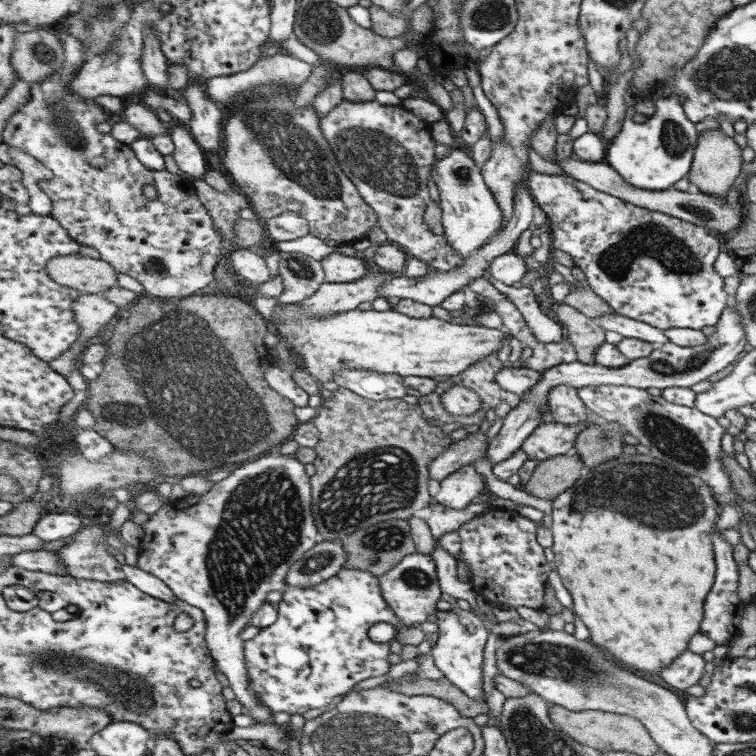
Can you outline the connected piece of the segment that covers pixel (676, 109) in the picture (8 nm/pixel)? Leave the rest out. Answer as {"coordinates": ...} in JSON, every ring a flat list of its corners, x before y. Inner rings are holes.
{"coordinates":[[630,84,625,92,625,100,627,100,627,116,623,122,621,132,611,141,608,142,608,152,606,161,617,172,624,176,624,179,629,184,637,188,644,188,645,190,659,191,672,188,677,180,687,176,688,171,691,170,692,156,695,154,697,138,699,138,699,126,694,124,684,115,682,104,679,97,663,97,654,100,655,111,653,115,649,116,644,123,635,123,631,119,634,114,632,105,639,99,636,87]]}

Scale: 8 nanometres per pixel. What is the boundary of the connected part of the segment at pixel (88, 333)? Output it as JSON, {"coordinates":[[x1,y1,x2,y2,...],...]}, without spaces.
{"coordinates":[[101,293,81,295,73,302,75,320,82,328,77,341,90,340,107,324,114,322,122,312,120,306,102,296]]}

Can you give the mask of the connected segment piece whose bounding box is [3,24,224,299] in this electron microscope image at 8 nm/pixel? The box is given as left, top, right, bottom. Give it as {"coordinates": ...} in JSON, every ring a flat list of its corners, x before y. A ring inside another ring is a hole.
{"coordinates":[[62,25,59,36,66,52,66,64,52,78,32,83,32,99,8,120,4,143,31,154,49,169,50,176,42,178,39,184,53,201,51,215,68,229,73,240,97,249,101,258,109,261,117,272,128,274,143,284,148,296,173,299,205,292,216,282,215,268,222,257,224,236,197,194,195,180,165,169,148,169,137,159,130,145,117,140,111,133,97,130,97,124,109,118,105,108,93,99,75,96,70,89,74,74,89,58,86,46,68,32,68,26],[145,186,154,186,158,193,156,199,147,200,143,192]]}

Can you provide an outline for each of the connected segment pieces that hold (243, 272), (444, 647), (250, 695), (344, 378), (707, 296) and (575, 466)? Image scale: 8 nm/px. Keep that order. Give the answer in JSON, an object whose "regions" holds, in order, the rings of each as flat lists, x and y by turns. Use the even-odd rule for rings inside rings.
{"regions":[[[236,248,229,256,229,262,245,282,255,282,260,285,269,281,269,266,265,258,249,252,248,249]],[[437,609,433,624,431,653,436,665,443,671,445,677,453,681,461,690,464,690,476,701,485,701,483,692,483,656,485,644,489,640,489,632,485,630,483,619,475,616,473,611,452,609,443,611]],[[269,454,261,458,255,458,250,460,242,465,236,467,231,467,229,475,227,475,223,480,215,484,207,494,191,494,191,500,189,496,175,502,173,504,167,504,159,512,149,516,149,519,143,524,145,536,141,546,141,554,139,557,138,567,154,574,164,580,172,589,173,592,178,596,180,600,192,604,197,608,200,608,207,619,207,636,206,641,208,642,208,647,212,652,213,658,216,660,216,666,219,668,219,671,224,674,229,682,229,687,235,695,235,699,243,706,248,706,250,708,250,714,255,719,255,724,249,726,249,728,233,726,231,732,227,732,221,740,225,742,235,741,235,740,259,740,263,742,263,745,266,746,269,750,273,752,274,755,284,755,282,751,289,746,290,734,288,729,283,725,271,725,271,716,273,716,272,710,265,706,260,698,256,695,256,692,250,686,250,676,248,675,248,663,245,660,245,643,241,639,241,632,245,632,245,628,251,626,253,620,253,615,256,614,258,610,267,602,267,596,269,592,273,590,283,591,286,584,286,576,292,567,292,564,295,564,298,560,301,560,306,555,307,550,311,551,313,547,316,547,317,544,323,542,323,538,317,530,316,520,313,516,313,500,311,500,311,476,305,472,305,464,296,458,290,458,288,455,279,455,279,454]],[[345,369,333,379,338,387,344,387,360,396,381,401,407,396,405,378,395,374,381,374,363,369]],[[529,167,527,188,530,189,534,201,537,202,550,220,551,247,569,254,574,264,580,267,585,274,586,286,593,289,603,300,606,300,612,310,616,310,620,315,640,320,641,322,647,322,647,324,652,325,653,328,658,328,662,331,670,328,700,330,703,326,714,325,724,306,730,301,730,298,725,294,725,291,723,291,723,278,713,270,713,261,723,249,722,239,709,235,708,229,691,224,690,222,685,222,684,220,679,220,675,216,667,216,663,212,655,212,648,208,641,208,636,204,631,204,629,201,621,200,620,197,601,192,593,188,590,184,581,182,567,174,543,174,541,172,535,172,535,170,531,170]],[[579,454,556,456,536,464,529,481,520,487,529,495,553,501,575,487,585,467]]]}

